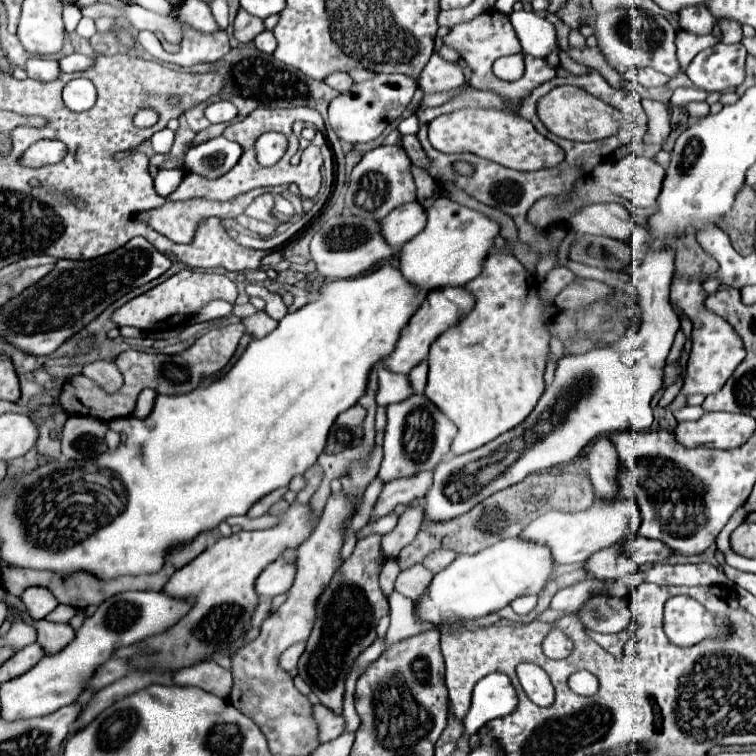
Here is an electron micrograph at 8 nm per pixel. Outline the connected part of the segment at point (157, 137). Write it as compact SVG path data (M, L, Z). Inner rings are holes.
M163 128L159 132L155 132L151 136L151 144L153 144L153 150L155 152L169 152L171 150L171 144L174 142L174 132L171 132L169 128Z

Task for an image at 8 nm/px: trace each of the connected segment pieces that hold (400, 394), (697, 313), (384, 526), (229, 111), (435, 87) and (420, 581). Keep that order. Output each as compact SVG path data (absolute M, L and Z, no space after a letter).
M379 370L379 390L377 390L377 404L387 406L391 402L401 402L403 398L411 396L411 388L405 374L395 374L389 370Z
M681 278L671 284L671 300L675 300L689 316L689 320L693 322L693 332L691 332L691 354L689 354L687 376L681 386L681 392L669 404L669 410L681 410L683 406L687 406L687 398L691 394L699 394L701 390L719 390L723 382L731 376L731 370L735 370L735 366L745 358L741 338L735 334L733 326L725 318L719 318L717 314L713 314L713 310L705 306L707 296L709 294L701 286L701 282Z
M391 512L391 514L383 516L383 518L379 518L379 520L373 520L373 522L365 524L355 536L359 540L359 538L365 538L367 534L387 534L387 532L391 532L395 528L395 524L397 524L397 514Z
M219 100L215 104L211 104L207 110L205 110L205 116L209 118L211 124L219 124L219 122L231 122L235 120L237 116L237 110L231 102L227 100Z
M433 54L429 64L425 66L425 70L421 72L421 80L419 80L419 88L425 94L431 92L441 92L441 90L451 90L457 88L465 82L463 70L457 62L449 62L445 60L441 54Z
M415 564L415 566L399 572L399 576L395 580L395 590L399 594L411 598L413 602L417 602L417 598L429 586L431 578L433 578L433 572L431 570L427 570L423 564Z

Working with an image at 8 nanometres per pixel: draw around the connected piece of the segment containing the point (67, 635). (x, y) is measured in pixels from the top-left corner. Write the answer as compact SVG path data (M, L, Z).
M39 620L39 622L31 622L37 628L37 644L43 646L43 650L47 650L47 656L53 656L57 652L61 652L73 638L75 632L69 624L51 624L47 620Z

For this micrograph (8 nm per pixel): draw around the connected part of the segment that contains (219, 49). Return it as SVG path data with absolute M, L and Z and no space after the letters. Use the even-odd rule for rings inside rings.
M185 26L185 36L181 42L181 50L177 52L177 60L169 60L179 66L193 66L201 62L215 62L223 58L229 50L229 38L225 30L215 34L201 34L191 26Z

